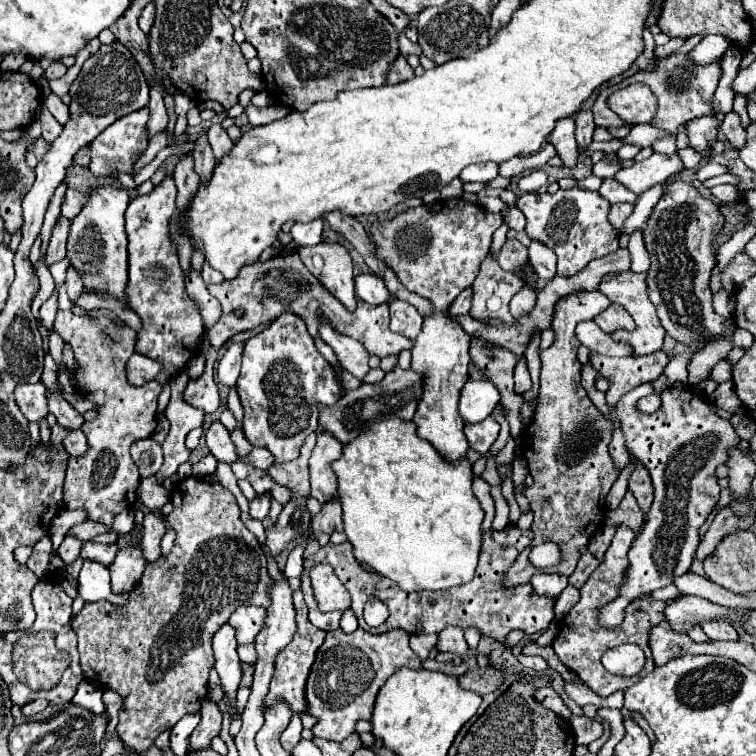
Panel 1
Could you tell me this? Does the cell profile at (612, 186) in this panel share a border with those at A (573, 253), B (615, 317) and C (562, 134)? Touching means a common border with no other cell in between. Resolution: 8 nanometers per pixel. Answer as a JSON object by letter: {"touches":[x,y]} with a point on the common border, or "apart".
{"A":{"touches":[603,197]},"B":"apart","C":"apart"}

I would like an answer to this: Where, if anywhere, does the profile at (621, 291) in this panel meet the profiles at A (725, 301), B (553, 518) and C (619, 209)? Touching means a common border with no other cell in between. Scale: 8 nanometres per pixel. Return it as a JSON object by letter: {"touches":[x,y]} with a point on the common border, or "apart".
{"A":"apart","B":{"touches":[604,295]},"C":"apart"}

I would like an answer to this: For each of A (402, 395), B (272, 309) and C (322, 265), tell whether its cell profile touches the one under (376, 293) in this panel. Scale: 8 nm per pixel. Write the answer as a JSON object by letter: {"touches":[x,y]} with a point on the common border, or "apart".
{"A":"apart","B":{"touches":[369,303]},"C":{"touches":[354,285]}}

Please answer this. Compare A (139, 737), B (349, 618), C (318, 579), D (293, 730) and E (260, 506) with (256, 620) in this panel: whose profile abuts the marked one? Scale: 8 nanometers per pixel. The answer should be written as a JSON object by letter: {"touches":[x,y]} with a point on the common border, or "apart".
{"A":{"touches":[246,605]},"B":"apart","C":"apart","D":"apart","E":"apart"}

